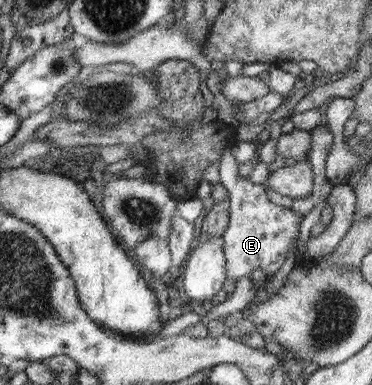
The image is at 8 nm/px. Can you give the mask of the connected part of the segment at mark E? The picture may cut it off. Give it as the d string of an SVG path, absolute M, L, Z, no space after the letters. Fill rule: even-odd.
M232 144L222 152L218 164L219 182L229 192L230 198L228 226L220 237L226 257L227 277L240 279L242 276L250 276L256 269L262 269L266 276L273 275L280 270L290 246L300 236L300 224L304 216L267 199L265 186L258 177L240 176L240 164L232 153Z

